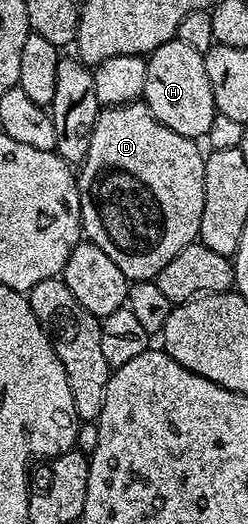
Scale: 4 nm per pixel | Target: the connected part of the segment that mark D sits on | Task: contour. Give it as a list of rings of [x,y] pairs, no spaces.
[[[144,101],[129,102],[126,106],[110,106],[102,109],[95,120],[95,128],[91,132],[91,148],[87,148],[87,156],[79,164],[76,171],[79,188],[79,208],[81,209],[81,228],[84,237],[95,244],[95,248],[103,248],[111,260],[119,267],[119,272],[133,282],[147,282],[156,279],[157,273],[168,264],[178,252],[183,252],[187,244],[198,241],[203,220],[203,172],[205,171],[205,154],[198,143],[187,136],[179,136],[179,132],[171,132],[147,109]]]

